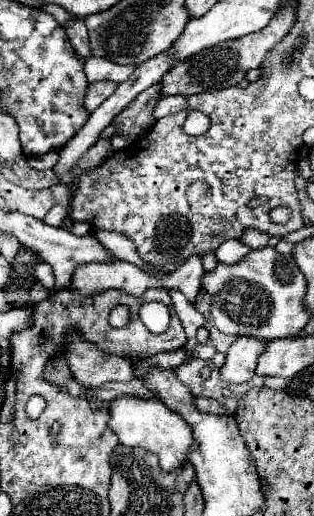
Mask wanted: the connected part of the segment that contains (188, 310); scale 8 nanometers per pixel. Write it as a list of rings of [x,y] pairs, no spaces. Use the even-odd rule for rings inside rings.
[[[168,290],[168,293],[171,297],[172,305],[176,309],[176,313],[186,331],[187,342],[185,349],[187,351],[187,359],[185,362],[188,362],[191,356],[193,356],[193,351],[197,344],[195,339],[196,331],[205,325],[205,319],[183,293],[178,290]]]

